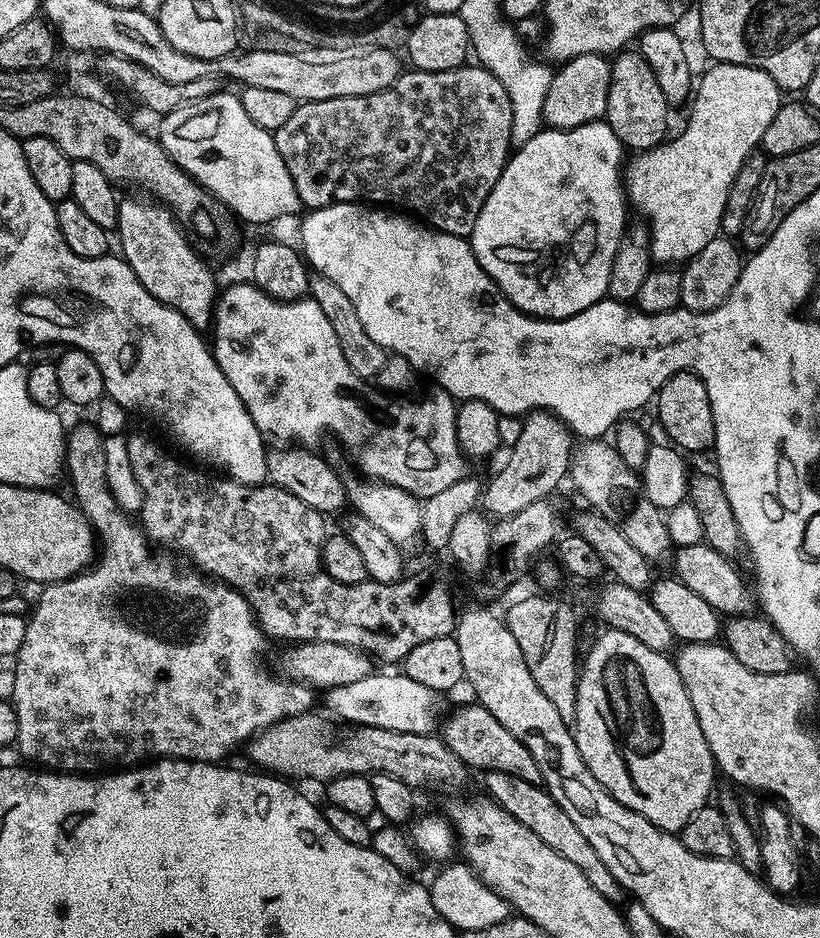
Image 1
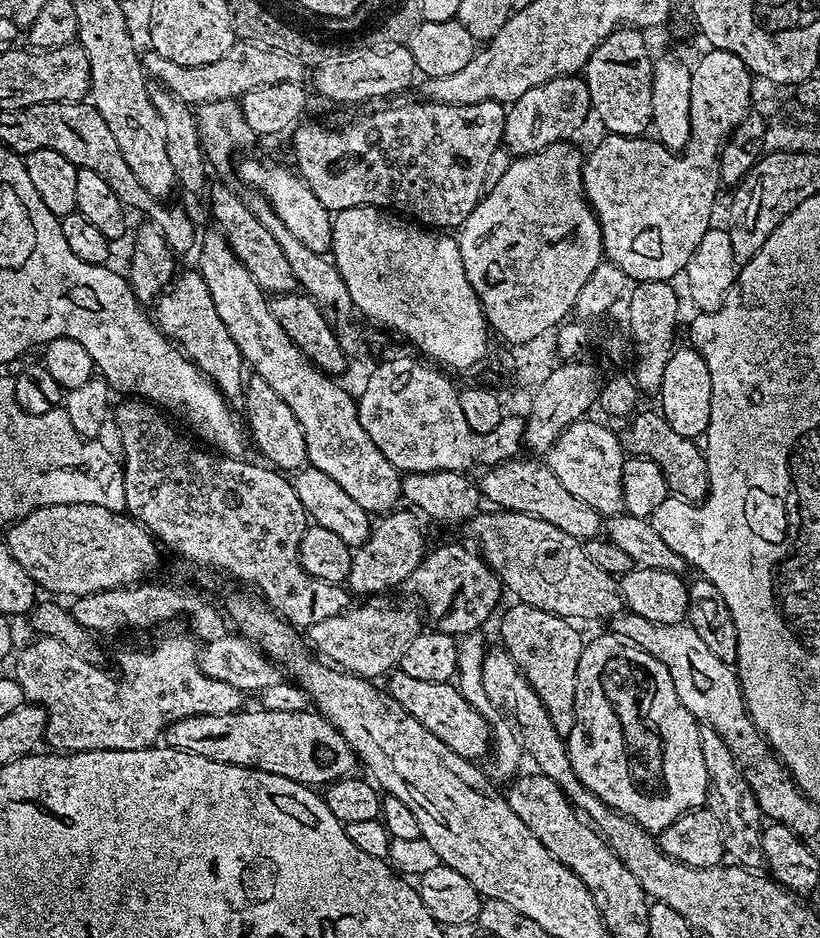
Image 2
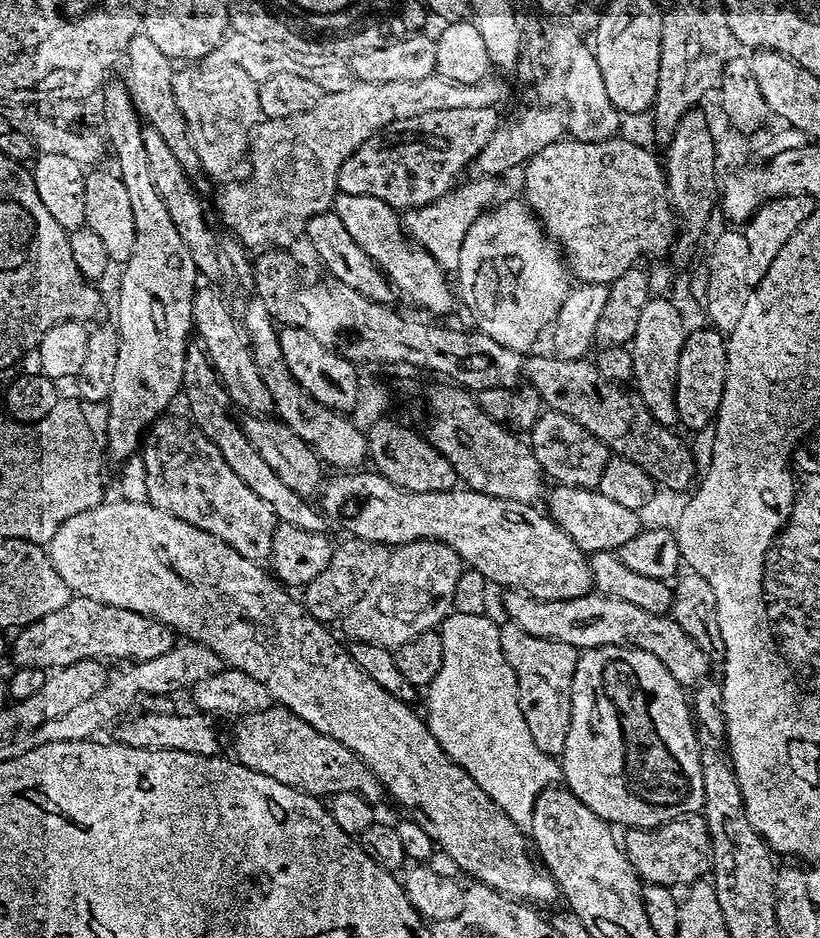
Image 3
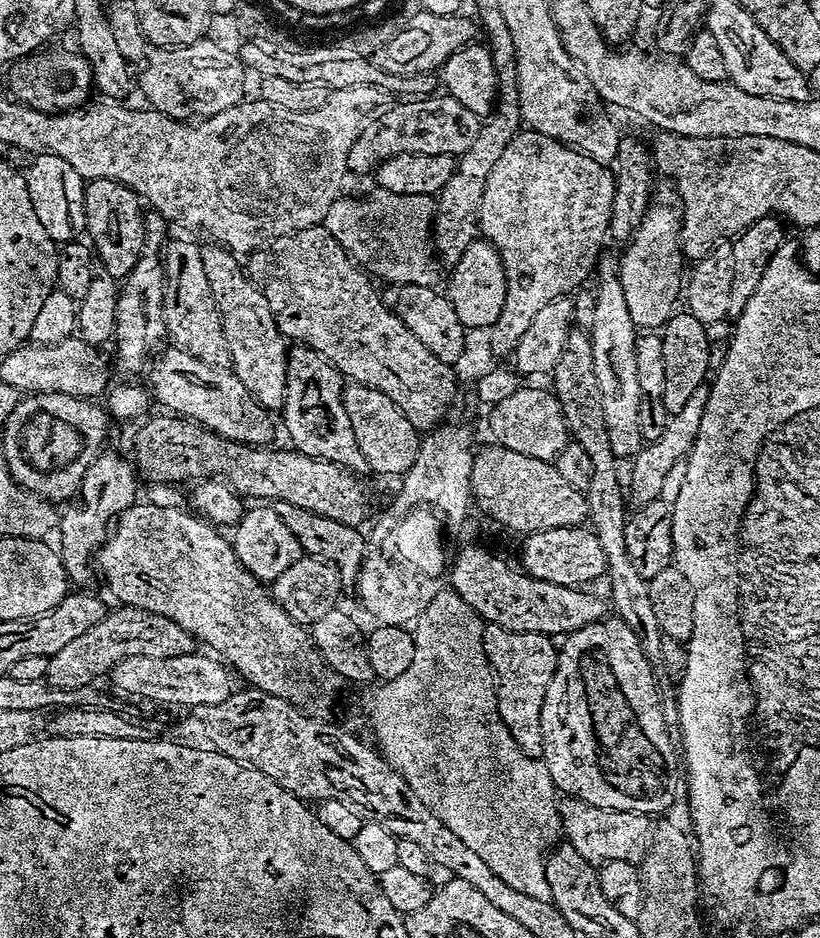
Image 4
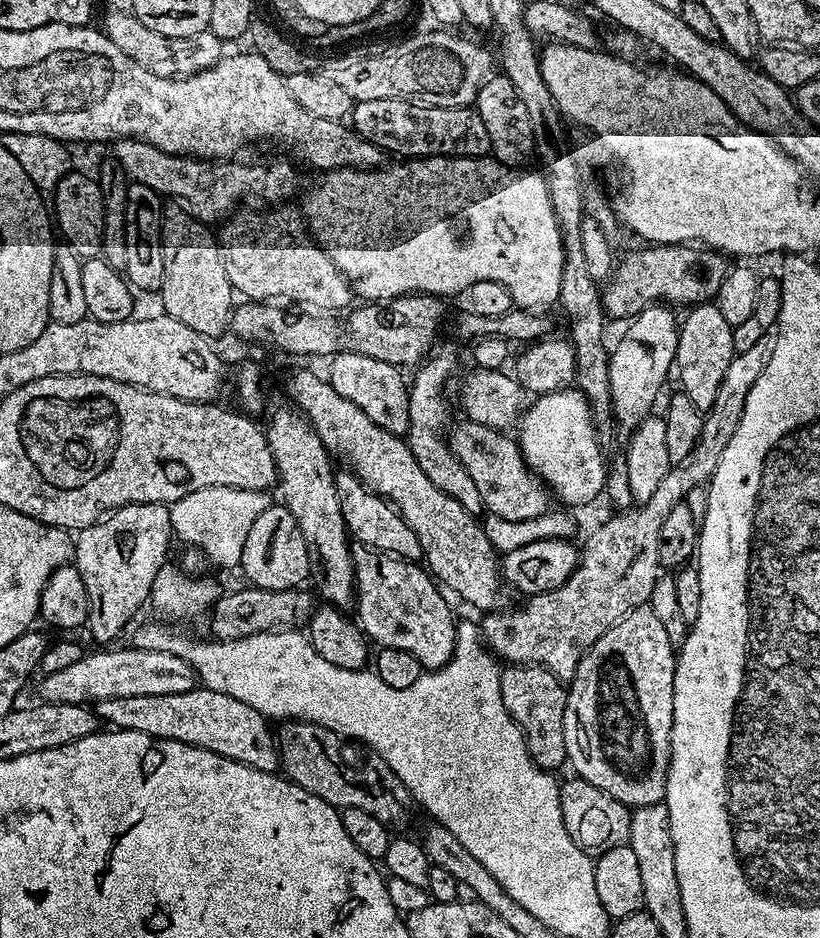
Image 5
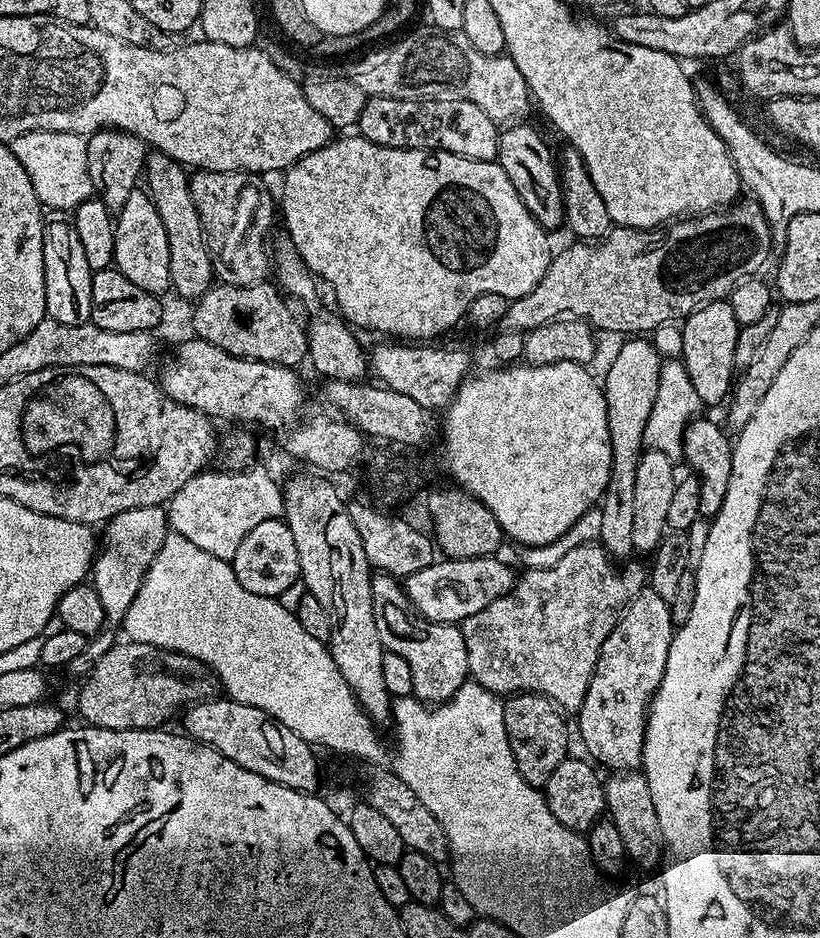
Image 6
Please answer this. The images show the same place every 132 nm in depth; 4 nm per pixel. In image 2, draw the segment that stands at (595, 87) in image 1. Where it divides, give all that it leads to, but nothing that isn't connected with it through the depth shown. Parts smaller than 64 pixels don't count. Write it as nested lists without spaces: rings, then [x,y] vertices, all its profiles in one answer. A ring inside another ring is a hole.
[[[583,75],[559,76],[550,82],[542,82],[542,86],[534,86],[534,90],[526,90],[526,94],[522,94],[522,98],[512,101],[504,117],[503,143],[513,157],[529,156],[542,151],[543,148],[550,147],[551,144],[571,141],[572,135],[587,122],[588,116],[590,120],[592,115],[592,98],[588,83],[584,80]]]

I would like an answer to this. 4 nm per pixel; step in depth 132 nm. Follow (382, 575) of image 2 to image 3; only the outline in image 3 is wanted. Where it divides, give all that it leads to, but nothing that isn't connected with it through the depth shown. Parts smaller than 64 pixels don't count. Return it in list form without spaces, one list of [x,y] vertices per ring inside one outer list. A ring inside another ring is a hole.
[[[345,537],[333,547],[330,562],[321,574],[306,584],[302,590],[302,603],[309,614],[320,623],[334,624],[343,619],[350,607],[366,592],[383,564],[381,549],[368,540]]]

